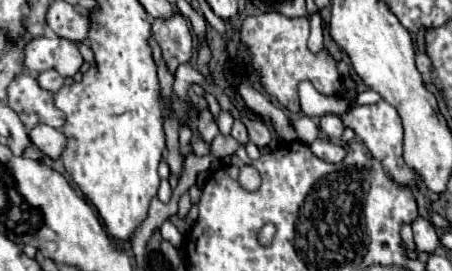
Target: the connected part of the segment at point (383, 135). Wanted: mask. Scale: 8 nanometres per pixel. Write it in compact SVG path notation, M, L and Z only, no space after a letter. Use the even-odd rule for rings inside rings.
M377 102L371 106L351 106L349 112L343 116L343 124L347 128L355 130L359 140L363 140L363 144L369 148L373 158L381 162L385 174L395 184L405 186L405 188L419 188L423 184L421 176L413 168L409 168L403 160L403 126L401 126L401 118L399 118L397 110L391 104Z

